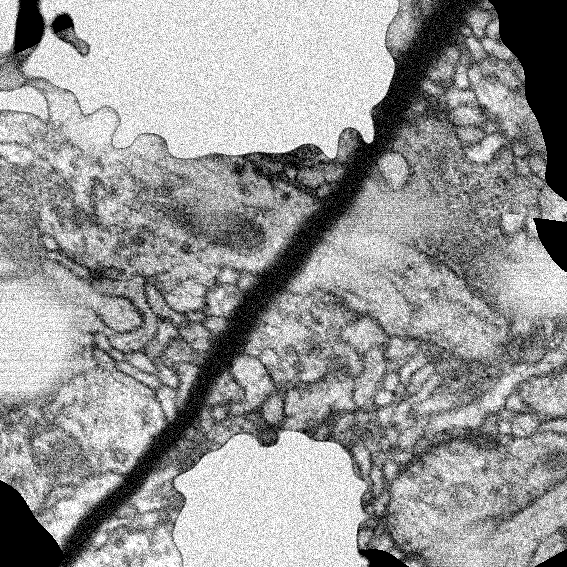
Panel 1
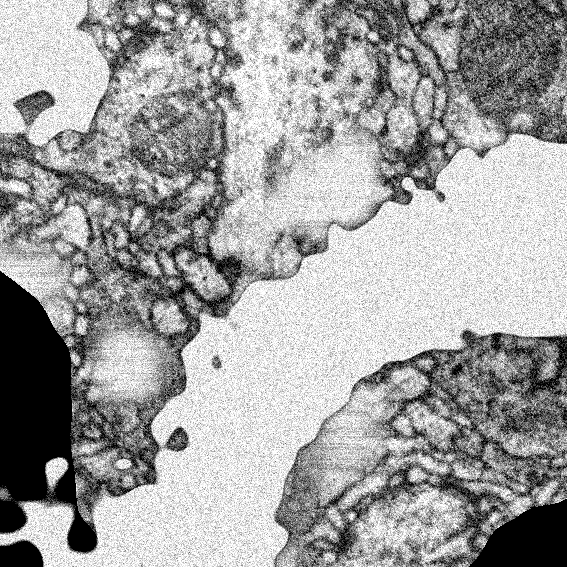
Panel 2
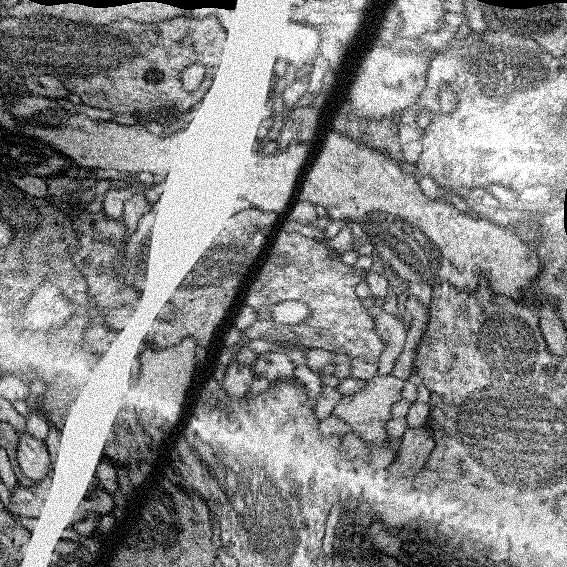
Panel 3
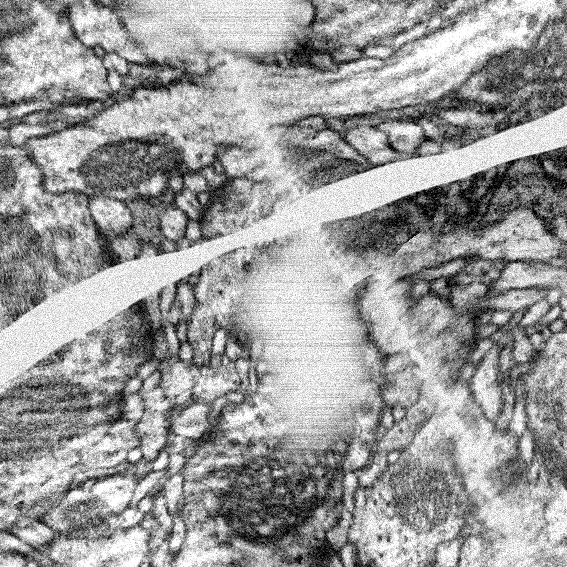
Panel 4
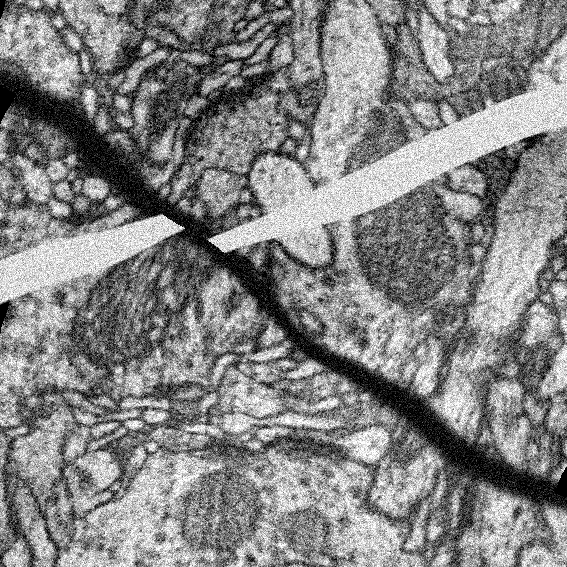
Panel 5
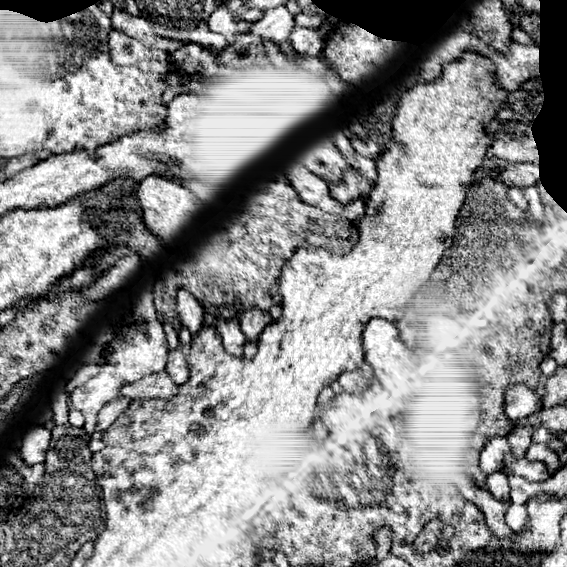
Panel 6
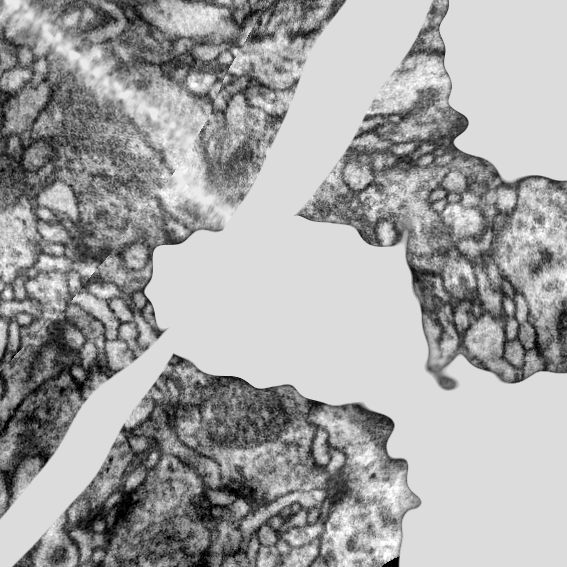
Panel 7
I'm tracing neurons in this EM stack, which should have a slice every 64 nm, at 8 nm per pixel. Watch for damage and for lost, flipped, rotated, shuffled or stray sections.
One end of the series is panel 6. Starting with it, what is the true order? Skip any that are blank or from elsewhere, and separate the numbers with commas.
6, 2, 1, 7, 3, 4, 5

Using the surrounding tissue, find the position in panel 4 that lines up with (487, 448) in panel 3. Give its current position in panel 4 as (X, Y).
(64, 434)

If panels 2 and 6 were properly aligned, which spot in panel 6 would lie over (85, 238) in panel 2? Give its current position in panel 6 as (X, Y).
(495, 439)

